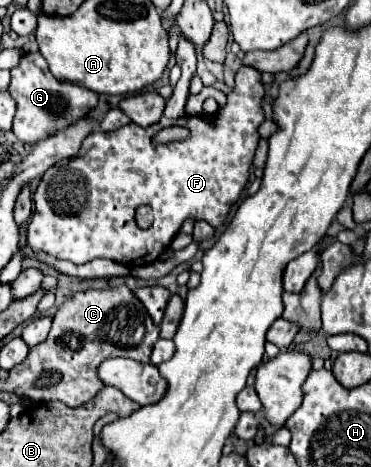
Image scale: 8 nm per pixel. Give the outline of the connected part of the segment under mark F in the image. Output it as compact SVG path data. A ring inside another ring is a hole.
M243 65L235 75L235 89L227 95L227 105L217 113L217 121L207 121L203 117L191 115L179 119L161 117L161 121L151 127L129 123L127 127L109 133L91 133L79 149L81 155L59 161L45 171L33 197L33 217L27 225L27 245L35 253L43 251L75 265L105 257L127 267L137 267L159 259L159 255L169 249L171 239L179 233L187 217L193 217L195 221L203 219L211 227L219 227L241 197L241 191L245 189L245 183L249 179L249 165L259 141L257 127L265 119L261 111L263 97L265 89L261 83L261 75L255 69ZM175 125L189 129L189 137L171 143L153 141L155 133ZM139 205L149 205L153 209L155 219L149 229L141 229L135 223L135 211Z

